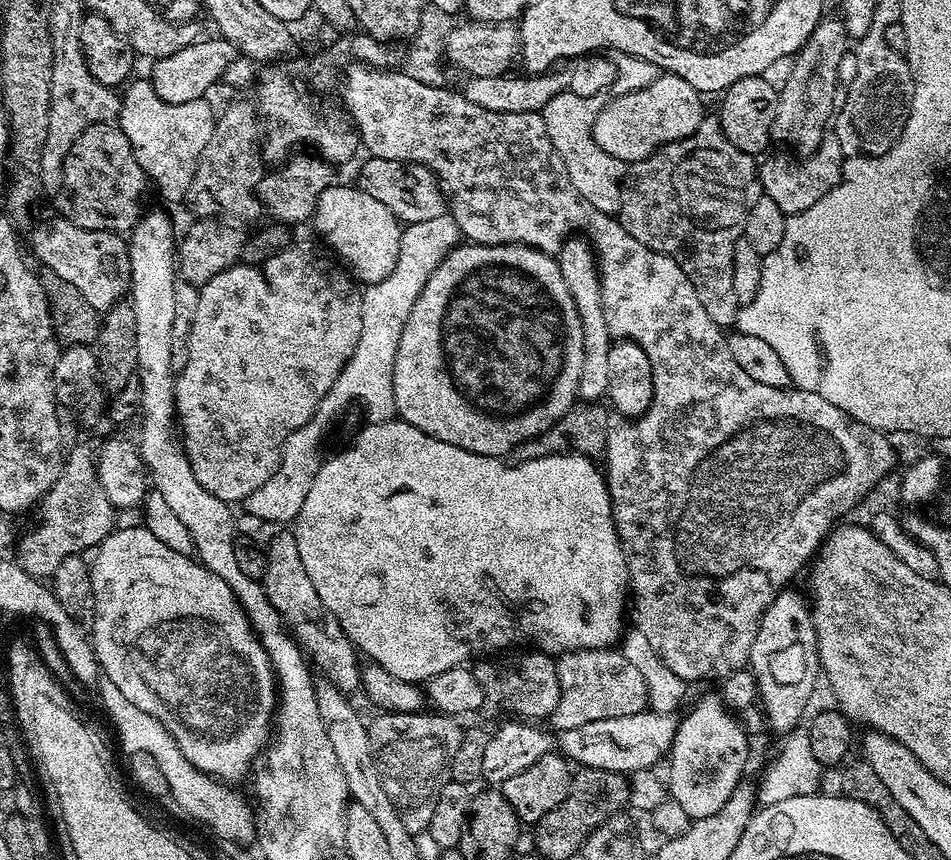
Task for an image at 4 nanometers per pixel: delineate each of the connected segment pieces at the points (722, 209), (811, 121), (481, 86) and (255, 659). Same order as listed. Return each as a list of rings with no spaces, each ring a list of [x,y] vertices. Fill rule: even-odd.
[[[705,118],[694,134],[662,145],[654,154],[635,161],[627,169],[618,219],[638,242],[666,254],[682,266],[698,294],[698,302],[706,306],[706,314],[710,314],[721,329],[728,330],[735,325],[742,307],[738,294],[734,294],[734,246],[743,237],[750,206],[758,202],[761,194],[757,161],[724,137],[719,119]]]
[[[831,14],[825,15],[810,34],[810,38],[801,46],[791,61],[792,69],[784,80],[780,92],[780,112],[774,118],[772,127],[773,141],[785,140],[796,147],[797,157],[812,158],[817,155],[820,143],[824,140],[824,127],[829,127],[838,104],[836,88],[840,84],[838,66],[844,56],[850,52],[850,37],[843,19],[836,20]]]
[[[589,54],[569,57],[545,73],[467,77],[460,93],[468,101],[494,113],[540,112],[558,93],[572,92],[579,97],[594,97],[603,95],[610,86],[613,87],[616,84],[616,64],[613,59],[603,56],[605,55]]]
[[[143,526],[116,528],[101,541],[94,555],[96,557],[91,557],[90,560],[94,590],[94,614],[90,625],[90,639],[102,675],[110,680],[113,689],[119,695],[129,699],[134,706],[144,710],[150,717],[156,718],[166,728],[173,736],[178,750],[196,770],[224,782],[242,779],[247,774],[248,767],[250,772],[254,761],[270,743],[272,721],[278,708],[278,680],[275,675],[272,677],[273,657],[269,656],[267,650],[260,645],[256,631],[246,618],[242,606],[236,601],[236,595],[230,590],[230,586],[226,586],[226,582],[222,582],[222,578],[218,578],[218,574],[206,570],[206,566],[189,553],[170,550],[170,546],[158,542],[158,538],[154,538],[154,534],[150,534],[150,530]]]

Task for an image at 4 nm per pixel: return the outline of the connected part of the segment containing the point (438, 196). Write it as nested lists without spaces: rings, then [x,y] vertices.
[[[377,156],[365,159],[360,168],[360,187],[366,194],[378,198],[382,206],[392,211],[401,225],[430,222],[430,218],[442,218],[446,214],[446,192],[436,177],[426,166],[405,164],[398,160],[383,160]]]

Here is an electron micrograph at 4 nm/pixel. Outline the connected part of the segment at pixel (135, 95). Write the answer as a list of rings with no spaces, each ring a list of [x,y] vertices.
[[[133,79],[131,83],[123,89],[122,99],[118,109],[119,131],[126,134],[130,146],[134,150],[134,158],[138,158],[138,166],[148,175],[149,181],[153,185],[160,187],[160,192],[169,200],[176,204],[185,199],[190,190],[190,182],[194,178],[194,170],[200,161],[202,150],[206,150],[206,142],[210,142],[212,132],[216,129],[217,109],[212,109],[208,105],[207,99],[195,100],[194,102],[182,102],[181,104],[171,104],[162,102],[154,90],[151,79]]]

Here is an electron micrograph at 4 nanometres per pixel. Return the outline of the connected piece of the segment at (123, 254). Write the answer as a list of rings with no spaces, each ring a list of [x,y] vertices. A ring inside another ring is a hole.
[[[55,218],[49,224],[40,224],[32,232],[32,252],[49,268],[53,276],[65,280],[78,292],[90,306],[103,314],[109,308],[121,303],[122,294],[129,291],[131,274],[128,272],[128,246],[123,235],[114,232],[88,232],[85,228],[74,226],[69,220]]]

